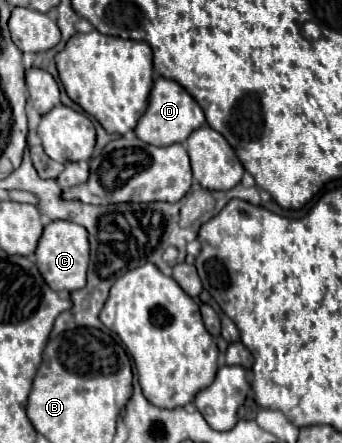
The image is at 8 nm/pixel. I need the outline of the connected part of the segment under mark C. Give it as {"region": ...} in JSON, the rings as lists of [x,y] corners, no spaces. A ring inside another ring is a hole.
{"region":[[[53,220],[43,228],[43,234],[39,238],[35,256],[33,256],[41,276],[45,282],[55,290],[79,290],[85,286],[85,272],[89,264],[89,242],[87,242],[87,230],[75,222],[67,220]]]}

